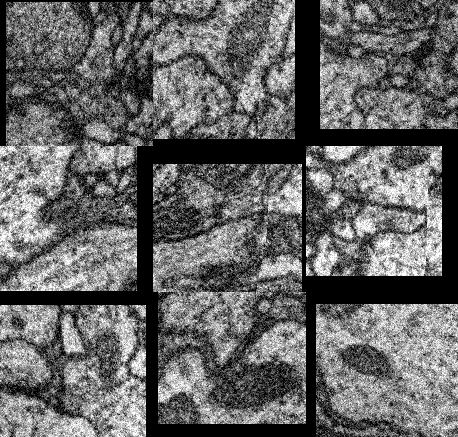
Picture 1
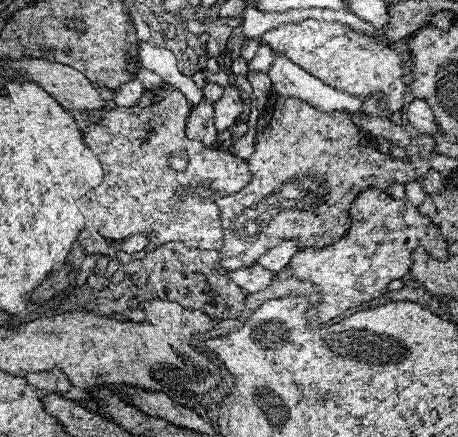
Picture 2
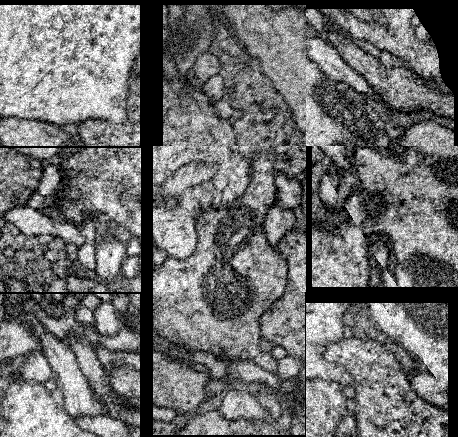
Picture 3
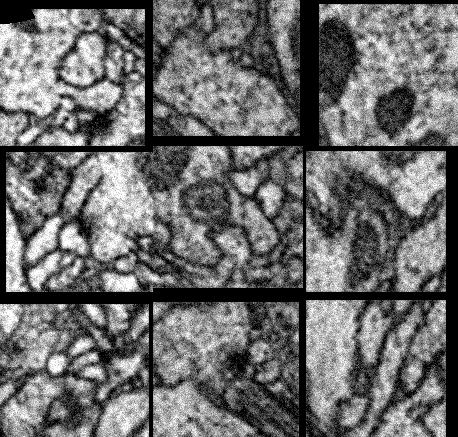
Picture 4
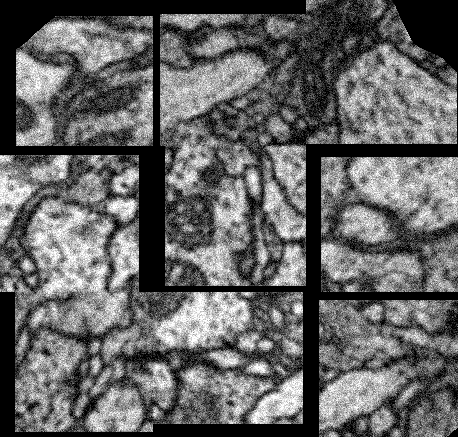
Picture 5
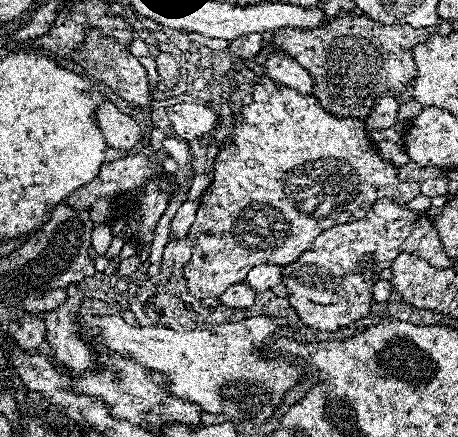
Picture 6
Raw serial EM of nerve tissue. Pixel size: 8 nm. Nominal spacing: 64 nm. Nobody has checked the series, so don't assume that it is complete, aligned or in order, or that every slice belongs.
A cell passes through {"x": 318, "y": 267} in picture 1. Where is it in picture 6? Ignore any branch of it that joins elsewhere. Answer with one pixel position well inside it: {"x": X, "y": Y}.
{"x": 191, "y": 119}

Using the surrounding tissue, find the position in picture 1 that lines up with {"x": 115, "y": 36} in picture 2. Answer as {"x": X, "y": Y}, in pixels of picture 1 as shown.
{"x": 58, "y": 123}

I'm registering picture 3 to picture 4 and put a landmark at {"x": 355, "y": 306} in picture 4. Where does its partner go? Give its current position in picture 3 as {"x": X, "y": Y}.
{"x": 323, "y": 87}

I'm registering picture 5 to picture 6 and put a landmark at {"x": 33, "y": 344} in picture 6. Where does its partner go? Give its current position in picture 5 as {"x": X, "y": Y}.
{"x": 271, "y": 28}

